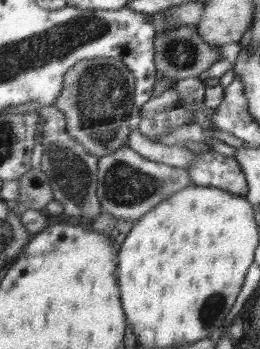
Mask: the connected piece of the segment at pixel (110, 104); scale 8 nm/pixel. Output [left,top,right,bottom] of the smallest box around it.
[56,58,134,159]

